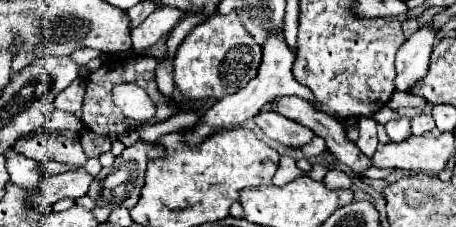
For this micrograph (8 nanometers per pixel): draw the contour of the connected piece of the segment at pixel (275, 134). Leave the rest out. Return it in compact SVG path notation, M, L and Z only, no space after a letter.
M260 111L254 117L254 121L264 131L266 137L276 139L288 147L306 145L316 137L308 127L294 123L292 119L282 119L282 115L278 115L276 111Z

